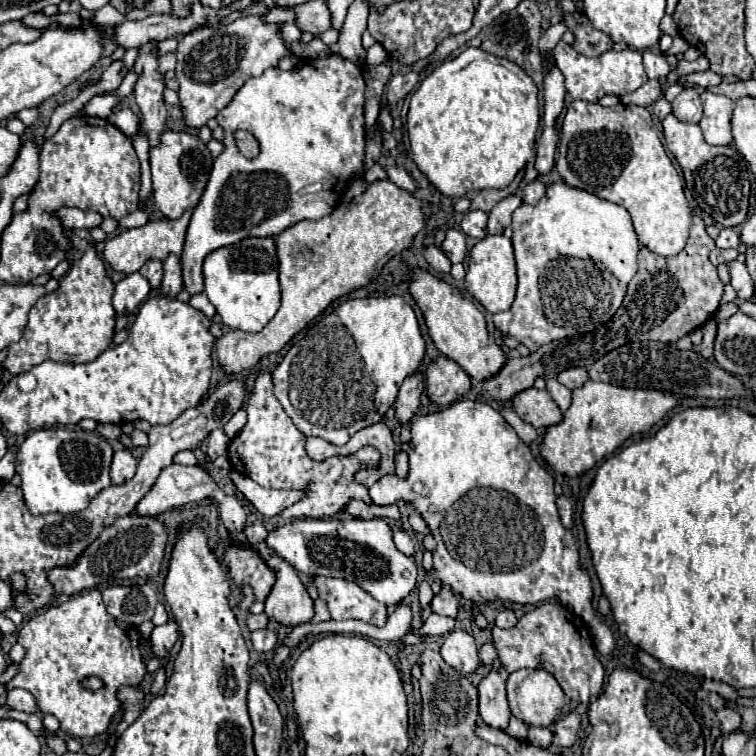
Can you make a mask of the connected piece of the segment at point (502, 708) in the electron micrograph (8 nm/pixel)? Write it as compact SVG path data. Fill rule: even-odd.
M491 671L487 677L481 679L477 691L479 691L479 715L483 723L495 729L505 729L511 717L505 695L505 679L497 671Z

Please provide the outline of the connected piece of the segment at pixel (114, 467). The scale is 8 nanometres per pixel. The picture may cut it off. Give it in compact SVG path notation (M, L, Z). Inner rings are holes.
M127 449L115 451L113 463L111 463L111 485L127 483L129 479L133 479L135 469L137 469L137 459L133 457L131 451Z

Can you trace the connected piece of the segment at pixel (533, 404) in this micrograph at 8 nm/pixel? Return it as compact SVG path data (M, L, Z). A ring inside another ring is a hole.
M535 387L525 389L513 397L513 409L515 413L535 429L547 429L551 425L561 423L563 413L553 403L551 395L547 391L539 391Z

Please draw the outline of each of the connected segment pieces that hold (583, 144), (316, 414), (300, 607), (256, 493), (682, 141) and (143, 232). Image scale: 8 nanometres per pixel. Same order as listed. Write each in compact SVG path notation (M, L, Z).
M589 101L569 103L565 119L563 119L563 127L561 127L555 167L561 179L569 187L589 191L605 201L625 207L633 219L633 227L635 227L641 247L649 247L649 251L657 255L665 255L665 257L673 257L683 251L689 237L689 225L691 225L693 213L685 199L683 183L663 149L661 133L655 127L645 107L629 107L621 103L615 107L601 107Z
M403 297L347 299L311 325L305 337L289 349L281 365L273 371L273 387L285 413L303 435L321 437L333 445L345 445L351 435L381 421L387 409L395 403L401 383L419 369L423 357L425 341L421 337L415 311Z
M277 555L271 557L267 565L277 573L277 583L265 601L265 615L269 615L269 621L287 627L309 623L315 615L313 599L305 591L297 571Z
M233 471L231 479L235 483L235 487L253 503L253 507L265 515L265 517L275 517L279 515L283 509L291 507L293 503L297 503L301 497L305 497L305 491L301 489L293 489L293 491L275 491L275 489L263 489L261 485L257 485L253 479Z
M675 115L663 119L663 137L669 151L675 155L683 169L685 185L691 191L697 205L715 219L719 227L739 227L747 219L751 183L747 175L745 159L727 147L713 147L703 141L701 127L695 123L681 123Z
M187 209L185 215L177 221L169 221L169 219L161 219L161 221L149 221L147 225L143 227L135 227L135 229L127 229L123 233L119 233L117 237L111 237L105 241L105 247L103 247L103 261L117 273L123 273L123 275L129 275L129 273L135 273L139 271L149 259L165 259L169 253L175 253L175 255L181 255L181 249L183 249L183 239L185 239L185 231L187 231L187 225L189 225L189 219L191 219L191 211L193 209Z

